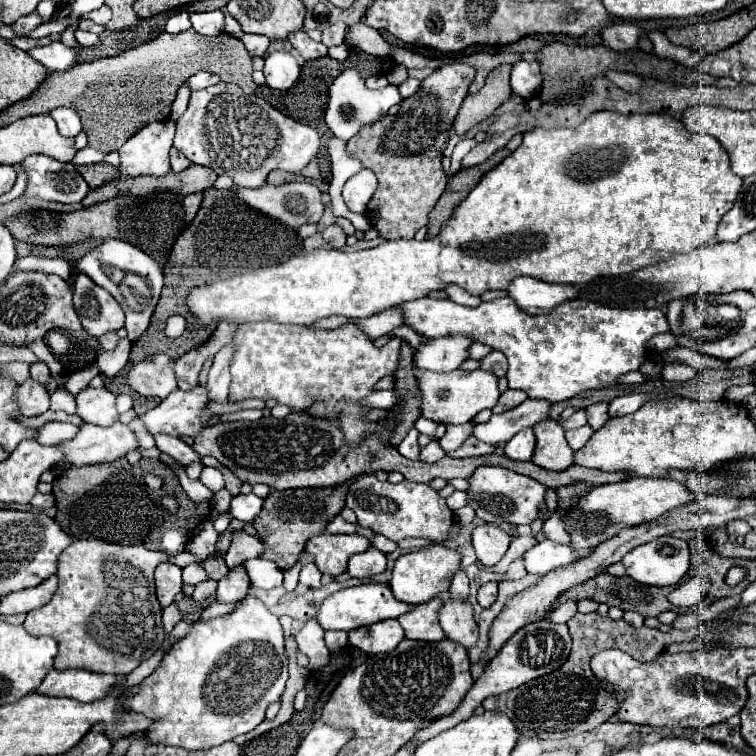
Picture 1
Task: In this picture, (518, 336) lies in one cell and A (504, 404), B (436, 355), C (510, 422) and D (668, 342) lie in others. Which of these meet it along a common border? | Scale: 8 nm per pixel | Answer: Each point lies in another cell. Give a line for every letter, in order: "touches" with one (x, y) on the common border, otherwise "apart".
A: touches (520, 389)
B: touches (452, 336)
C: touches (540, 399)
D: touches (656, 336)

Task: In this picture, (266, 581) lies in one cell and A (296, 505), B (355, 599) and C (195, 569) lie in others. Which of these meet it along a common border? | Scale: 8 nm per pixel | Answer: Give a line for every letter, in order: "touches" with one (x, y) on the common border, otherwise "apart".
A: touches (272, 561)
B: apart
C: apart

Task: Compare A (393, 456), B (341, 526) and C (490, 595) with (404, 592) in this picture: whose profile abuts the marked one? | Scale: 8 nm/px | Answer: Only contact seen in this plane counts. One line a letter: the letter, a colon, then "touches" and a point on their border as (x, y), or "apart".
A: apart
B: apart
C: apart

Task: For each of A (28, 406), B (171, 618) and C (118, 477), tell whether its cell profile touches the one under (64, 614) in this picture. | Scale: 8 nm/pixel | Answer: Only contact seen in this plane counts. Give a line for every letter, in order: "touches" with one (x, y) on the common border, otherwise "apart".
A: apart
B: touches (162, 622)
C: touches (88, 538)

